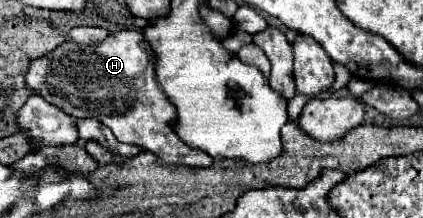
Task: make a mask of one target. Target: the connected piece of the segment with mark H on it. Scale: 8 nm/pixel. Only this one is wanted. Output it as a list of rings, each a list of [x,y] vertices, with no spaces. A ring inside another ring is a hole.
[[[138,30],[110,34],[100,46],[64,42],[50,54],[30,64],[26,82],[46,102],[62,108],[74,118],[98,118],[120,142],[154,152],[166,164],[212,166],[214,158],[188,146],[174,132],[176,108],[168,102],[156,80],[156,54]]]

